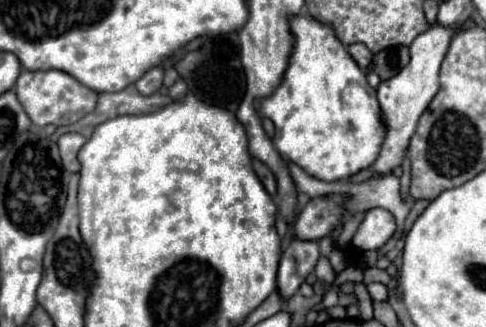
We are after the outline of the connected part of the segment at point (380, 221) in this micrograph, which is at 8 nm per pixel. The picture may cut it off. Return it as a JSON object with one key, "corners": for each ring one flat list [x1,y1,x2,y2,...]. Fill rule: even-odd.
{"corners":[[370,209,352,237,352,247,360,253,370,249,380,249,394,233,396,233,396,223,392,213,386,209]]}

